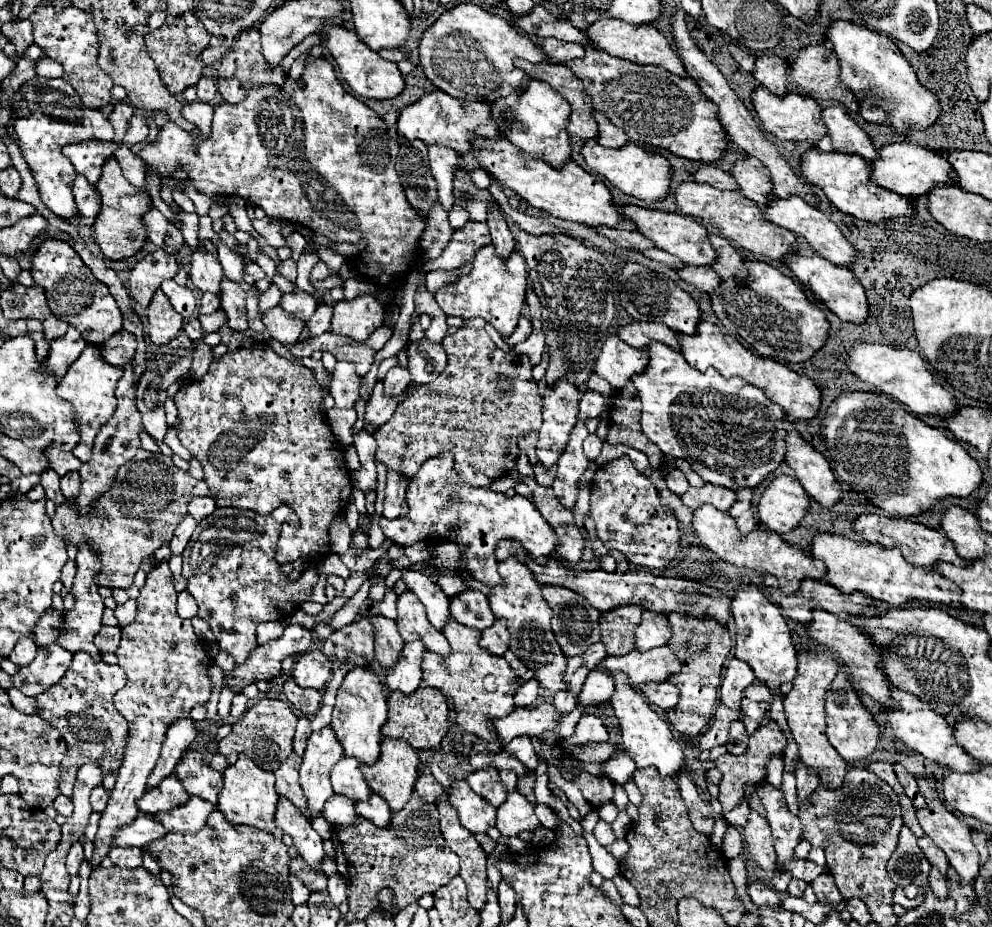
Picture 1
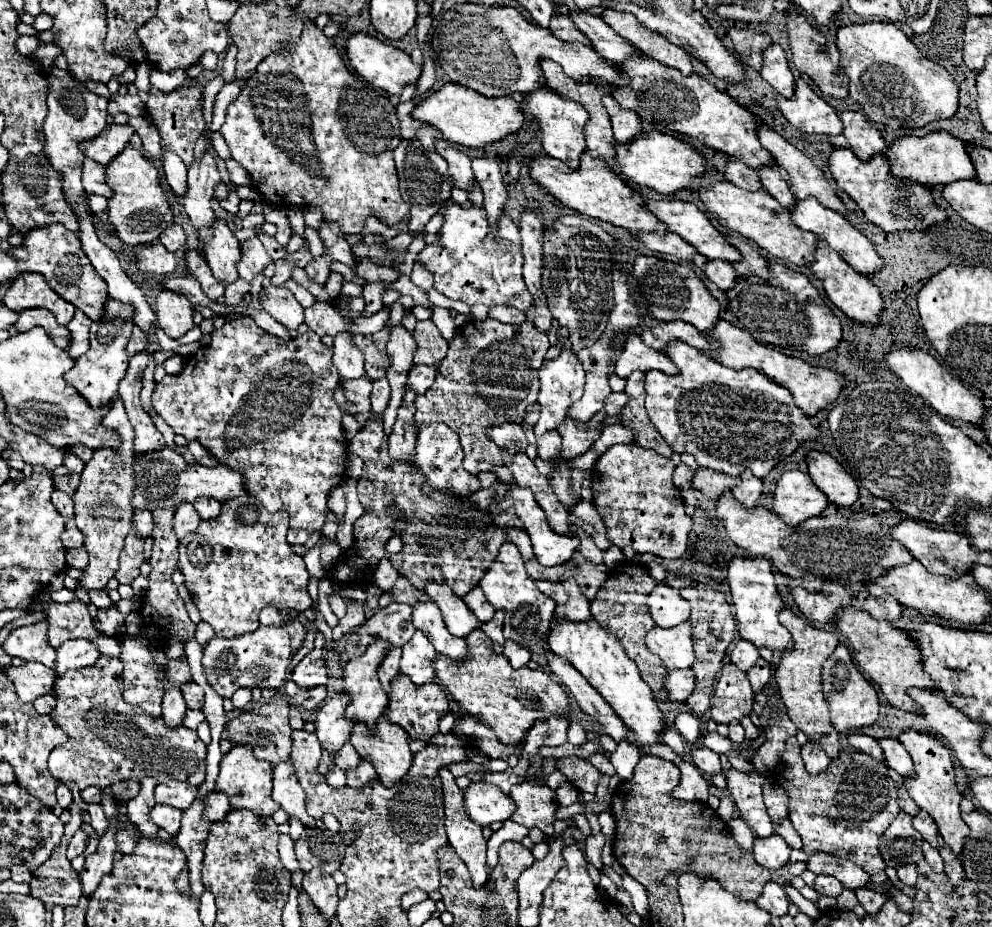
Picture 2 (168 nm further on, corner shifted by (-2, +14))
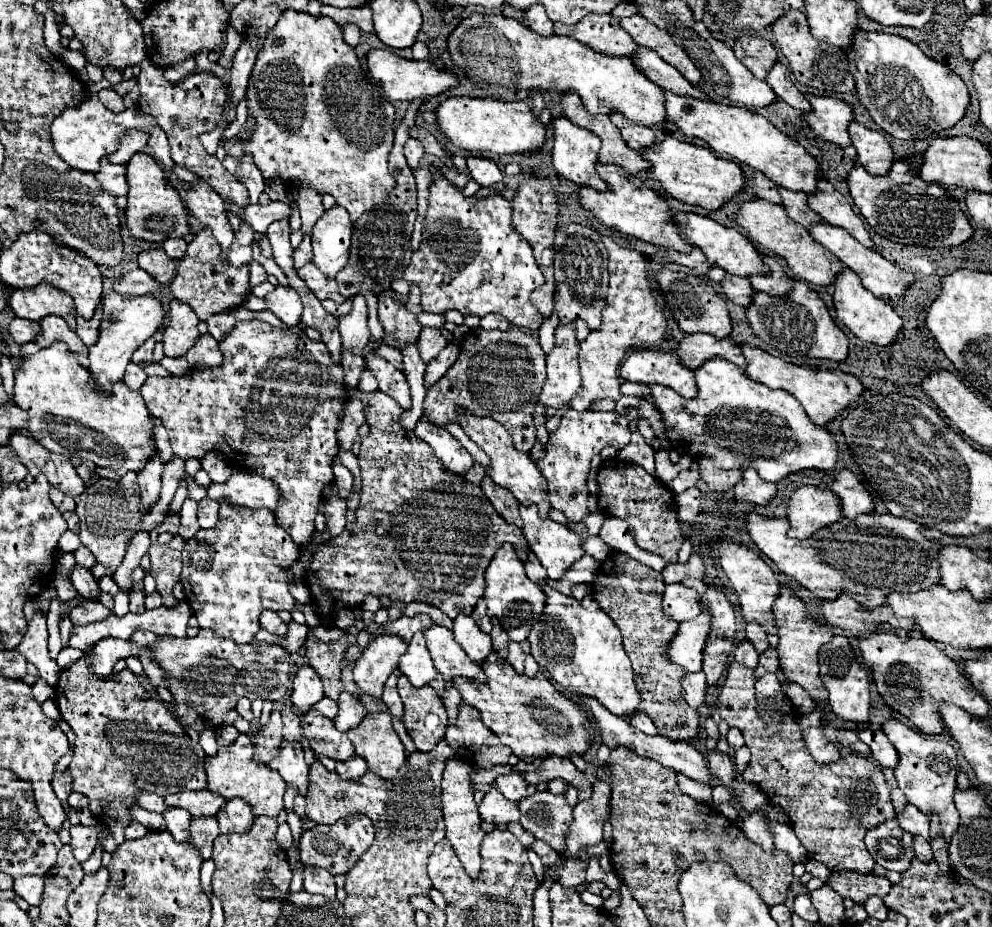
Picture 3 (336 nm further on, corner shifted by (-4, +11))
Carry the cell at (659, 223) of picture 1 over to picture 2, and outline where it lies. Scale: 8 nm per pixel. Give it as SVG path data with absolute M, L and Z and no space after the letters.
M647 201L645 205L661 223L667 225L669 231L677 233L681 239L685 239L689 245L693 245L697 249L697 253L705 255L707 259L721 259L721 261L739 261L741 255L739 251L729 245L725 241L725 237L711 225L711 221L707 219L707 215L703 211L699 211L693 203L685 203L685 201Z

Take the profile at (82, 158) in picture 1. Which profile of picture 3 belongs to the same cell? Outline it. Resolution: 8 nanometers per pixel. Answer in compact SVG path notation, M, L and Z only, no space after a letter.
M137 130L125 132L125 136L121 138L119 150L113 152L113 154L109 154L109 160L113 164L127 164L133 154L137 154L137 152L143 150L143 146L147 144L147 140L149 140L149 134L145 134L145 132L137 132Z

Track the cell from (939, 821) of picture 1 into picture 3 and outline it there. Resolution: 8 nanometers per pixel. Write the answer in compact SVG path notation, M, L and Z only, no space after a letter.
M893 718L883 722L883 732L887 734L889 742L895 746L897 756L899 756L899 764L893 772L895 772L895 780L897 780L901 792L905 794L909 804L917 806L925 814L935 814L939 818L943 838L949 842L951 834L959 826L959 812L953 804L953 792L957 788L955 776L957 776L959 766L957 766L957 756L955 756L953 746L941 738L919 734L913 728L909 728Z

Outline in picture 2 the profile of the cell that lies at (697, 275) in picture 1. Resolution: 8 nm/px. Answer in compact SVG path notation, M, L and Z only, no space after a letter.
M707 261L705 275L723 291L729 291L737 279L731 263L725 263L725 261Z

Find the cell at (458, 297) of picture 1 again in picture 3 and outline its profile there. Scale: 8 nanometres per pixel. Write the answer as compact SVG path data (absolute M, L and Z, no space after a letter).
M429 168L433 180L429 184L429 208L423 222L423 240L419 250L413 252L411 264L403 272L403 280L417 284L421 290L421 308L425 312L443 314L447 310L459 310L463 316L479 316L497 312L505 316L513 326L529 328L537 332L543 316L531 304L529 294L545 282L529 242L511 224L511 204L501 194L489 194L485 198L465 198L463 190L447 182L447 178L437 170Z

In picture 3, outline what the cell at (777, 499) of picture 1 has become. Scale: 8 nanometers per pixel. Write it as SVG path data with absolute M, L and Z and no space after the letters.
M801 486L793 492L787 508L787 520L791 522L789 536L811 538L817 530L827 528L843 518L837 494L831 490Z

